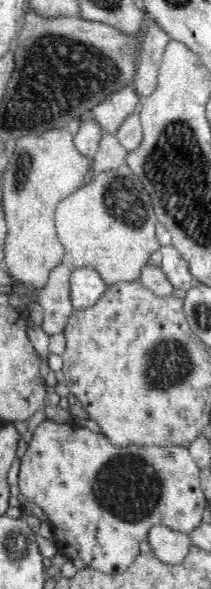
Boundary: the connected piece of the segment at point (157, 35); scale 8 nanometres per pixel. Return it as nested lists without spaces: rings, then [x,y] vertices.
[[[147,18],[146,33],[137,59],[137,73],[133,82],[136,96],[140,101],[148,98],[156,89],[162,66],[164,51],[171,39],[155,21]]]

